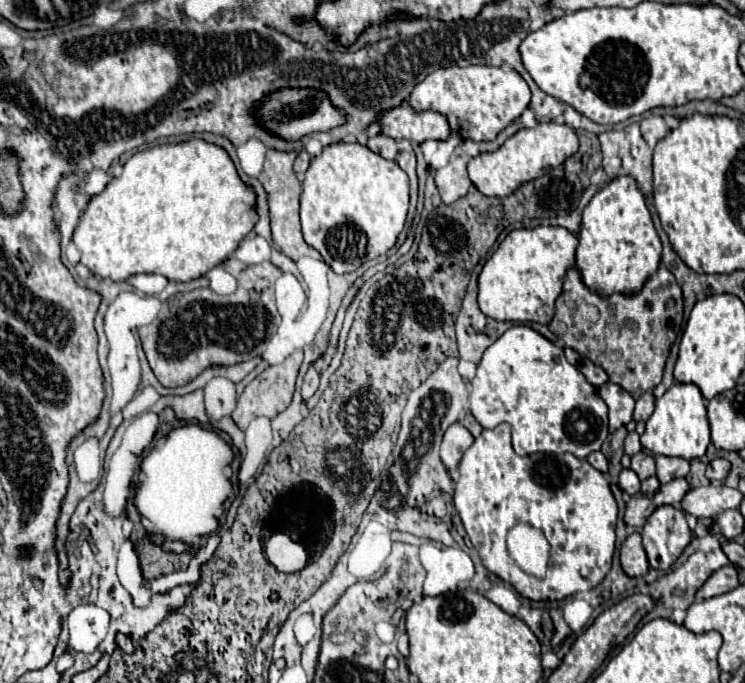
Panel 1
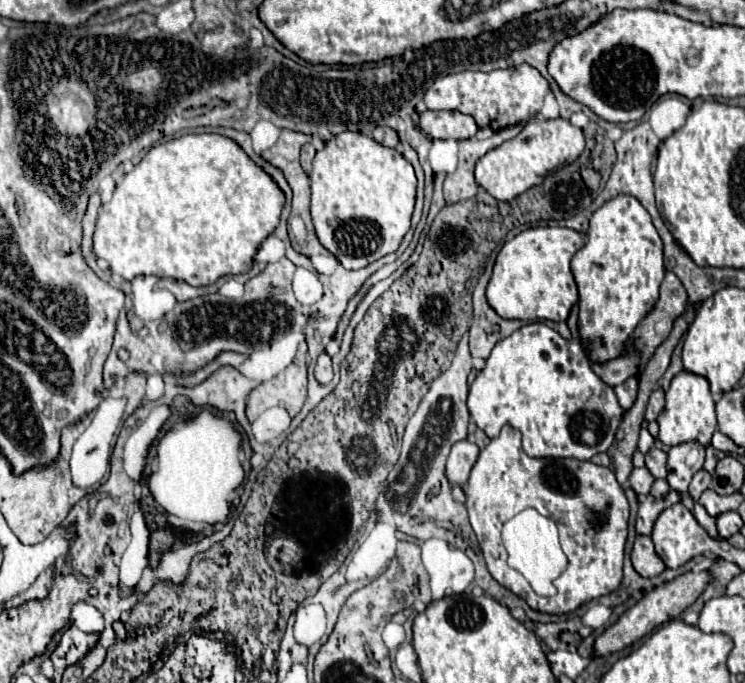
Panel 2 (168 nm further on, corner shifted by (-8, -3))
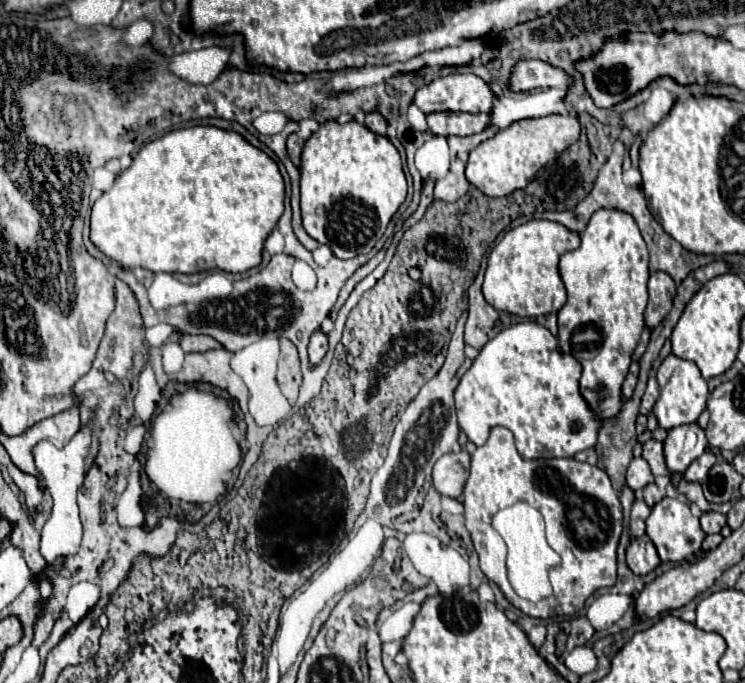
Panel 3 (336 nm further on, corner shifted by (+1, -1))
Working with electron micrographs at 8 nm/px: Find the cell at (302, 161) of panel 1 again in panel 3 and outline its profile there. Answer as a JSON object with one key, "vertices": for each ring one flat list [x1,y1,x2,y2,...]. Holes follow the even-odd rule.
{"vertices":[[290,134,286,146,288,146,288,156,290,156,290,160,292,160,296,166,300,166,300,154,302,154,302,148,304,148,304,140,302,140,298,134]]}

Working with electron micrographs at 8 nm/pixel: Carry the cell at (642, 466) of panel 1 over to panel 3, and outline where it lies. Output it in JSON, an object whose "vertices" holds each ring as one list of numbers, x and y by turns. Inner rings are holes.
{"vertices":[[656,440,644,442,642,458,650,464,654,476,664,476,664,474,668,474,666,460,664,460,664,450,662,450,662,442,656,442]]}

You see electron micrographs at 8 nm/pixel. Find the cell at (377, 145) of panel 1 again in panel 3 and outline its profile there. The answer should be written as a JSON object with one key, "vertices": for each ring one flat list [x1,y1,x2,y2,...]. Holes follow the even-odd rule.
{"vertices":[[368,112,364,124,366,124,372,132,376,132,376,134,386,134,386,120,384,120,384,116,382,116,380,112]]}

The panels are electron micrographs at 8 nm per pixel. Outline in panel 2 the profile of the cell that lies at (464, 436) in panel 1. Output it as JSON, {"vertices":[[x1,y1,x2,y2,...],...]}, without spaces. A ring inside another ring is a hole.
{"vertices":[[459,440,451,446,451,454,447,458,447,478,455,486,463,486,469,478,469,472,479,456,479,446,469,440]]}

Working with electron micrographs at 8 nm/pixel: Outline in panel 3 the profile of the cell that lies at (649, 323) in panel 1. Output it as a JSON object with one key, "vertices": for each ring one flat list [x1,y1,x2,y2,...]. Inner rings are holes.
{"vertices":[[654,272,650,274,648,294,650,294,650,300,644,312,644,320,648,328,656,328,672,308,676,284,666,272]]}

